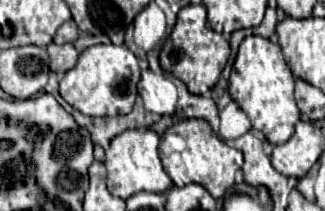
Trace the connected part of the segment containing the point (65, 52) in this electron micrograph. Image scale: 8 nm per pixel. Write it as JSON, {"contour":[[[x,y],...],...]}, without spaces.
{"contour":[[[51,43],[47,47],[49,51],[49,57],[51,57],[51,71],[55,73],[67,73],[69,69],[75,67],[77,63],[77,57],[79,53],[75,51],[75,47],[71,43],[63,43],[63,45],[57,45],[57,43]]]}

